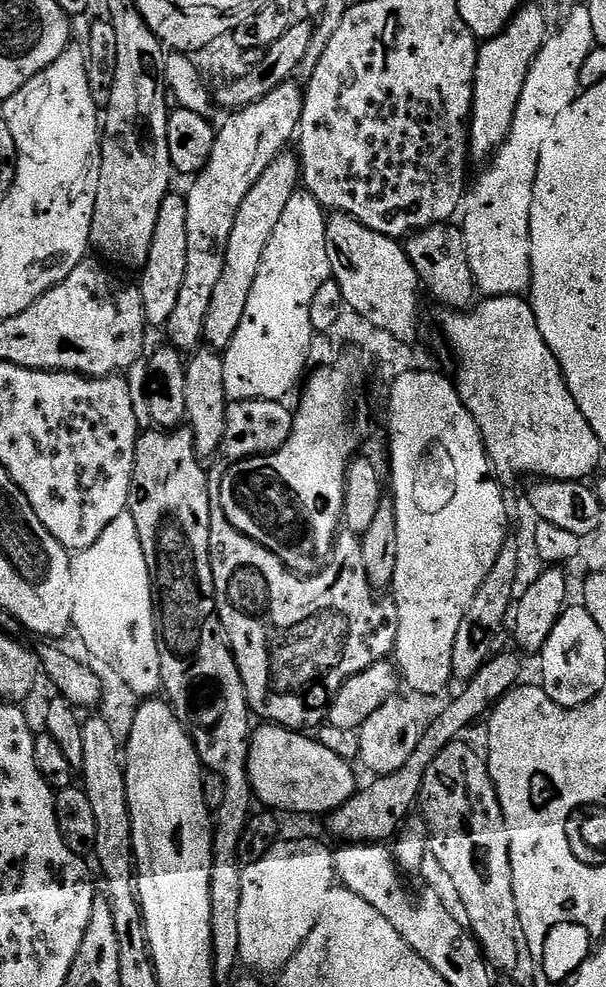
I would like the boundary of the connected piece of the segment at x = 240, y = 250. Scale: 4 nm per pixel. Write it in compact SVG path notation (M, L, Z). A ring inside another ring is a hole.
M291 151L280 153L274 162L254 182L250 194L242 202L238 214L234 218L234 230L230 230L230 242L226 246L226 258L222 266L222 278L218 278L218 286L214 286L214 298L210 298L210 311L206 313L203 343L213 350L223 350L230 346L234 334L238 330L238 322L242 322L242 314L246 314L246 301L250 298L250 289L254 287L254 278L258 278L258 266L262 266L262 254L266 254L266 242L270 242L270 234L274 234L274 226L278 226L278 218L282 218L282 210L286 210L286 202L298 191L301 183L300 161Z

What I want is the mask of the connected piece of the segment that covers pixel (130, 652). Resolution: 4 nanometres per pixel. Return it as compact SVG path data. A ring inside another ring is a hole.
M124 511L98 534L98 542L72 556L70 582L74 594L72 626L80 635L84 648L100 664L112 668L112 672L139 698L152 698L161 691L160 655L156 641L156 609L152 603L150 570L146 566L146 554L138 538L138 526L134 526L131 511Z

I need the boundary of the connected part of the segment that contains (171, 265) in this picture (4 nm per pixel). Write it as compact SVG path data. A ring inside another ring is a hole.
M169 194L161 204L157 225L154 226L153 242L150 243L148 261L139 273L138 287L144 318L149 325L167 325L174 306L178 306L178 290L182 290L182 278L186 274L186 210L188 201L183 195Z

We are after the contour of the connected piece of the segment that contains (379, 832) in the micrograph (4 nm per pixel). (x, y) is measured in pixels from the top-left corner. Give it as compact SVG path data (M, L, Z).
M504 652L493 655L482 670L469 681L460 693L430 724L423 729L420 740L410 754L410 758L403 763L396 772L389 776L379 777L368 788L357 791L340 808L329 815L328 828L331 834L347 843L383 843L386 838L391 839L399 829L398 824L407 816L411 808L415 807L425 780L426 770L438 758L450 743L453 743L472 722L480 716L485 717L497 700L511 692L522 674L522 662L518 655Z

